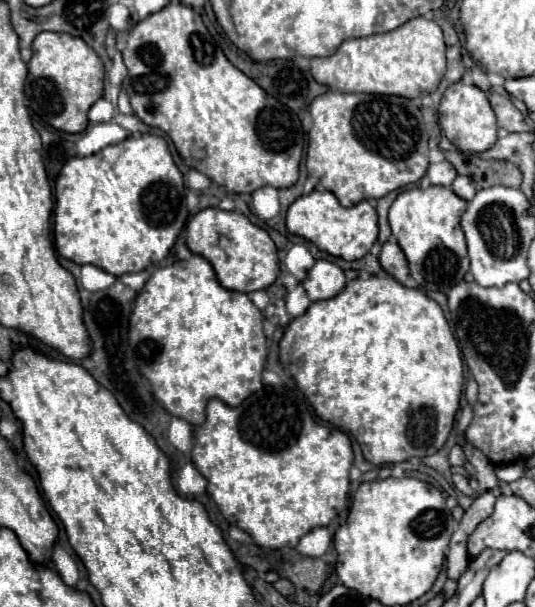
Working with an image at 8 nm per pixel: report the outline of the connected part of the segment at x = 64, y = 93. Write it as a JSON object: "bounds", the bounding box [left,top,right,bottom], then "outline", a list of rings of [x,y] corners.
{"bounds":[26,32,104,132],"outline":[[[42,32],[32,42],[32,58],[28,62],[28,80],[26,80],[26,104],[50,126],[64,132],[82,132],[88,126],[88,110],[102,96],[104,88],[104,64],[98,54],[82,42],[82,38],[62,32]]]}

